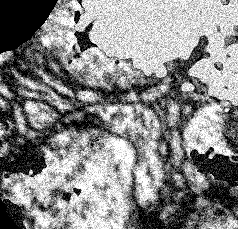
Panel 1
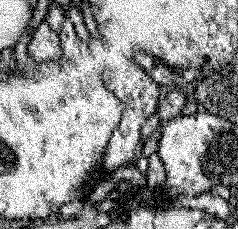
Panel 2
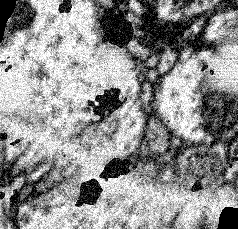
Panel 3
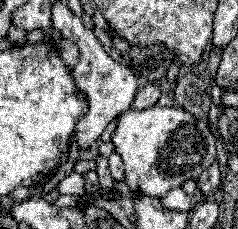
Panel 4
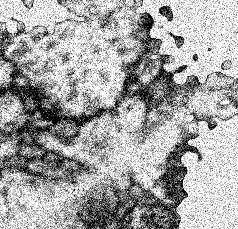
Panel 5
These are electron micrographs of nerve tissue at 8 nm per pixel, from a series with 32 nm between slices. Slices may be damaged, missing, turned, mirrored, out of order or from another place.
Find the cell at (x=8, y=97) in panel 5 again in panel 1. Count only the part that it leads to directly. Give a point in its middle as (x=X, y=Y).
(x=43, y=115)

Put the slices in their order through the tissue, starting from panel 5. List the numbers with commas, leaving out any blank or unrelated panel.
5, 4, 3, 2, 1

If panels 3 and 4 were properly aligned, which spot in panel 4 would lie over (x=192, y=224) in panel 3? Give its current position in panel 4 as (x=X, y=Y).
(x=230, y=23)

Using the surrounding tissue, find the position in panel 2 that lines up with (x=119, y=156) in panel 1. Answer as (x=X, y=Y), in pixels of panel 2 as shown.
(x=104, y=112)

